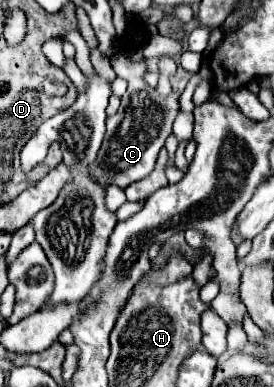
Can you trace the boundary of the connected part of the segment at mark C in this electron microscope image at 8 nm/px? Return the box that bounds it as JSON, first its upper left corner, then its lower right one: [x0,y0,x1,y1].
[89,56,179,186]

